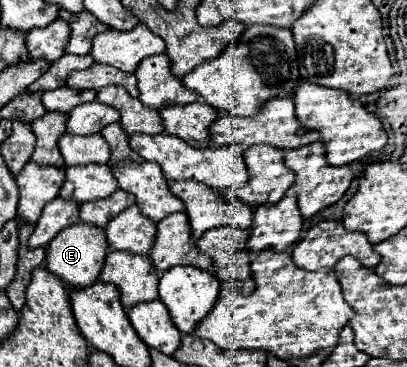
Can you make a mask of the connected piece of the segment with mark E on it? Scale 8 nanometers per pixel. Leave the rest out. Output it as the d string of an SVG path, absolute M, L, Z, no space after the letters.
M74 224L68 226L68 230L62 230L46 248L46 270L50 270L50 274L58 276L62 282L66 282L68 288L72 290L82 290L88 288L96 282L104 258L106 258L106 250L108 250L108 242L104 238L104 228L98 226L90 226L90 224Z

